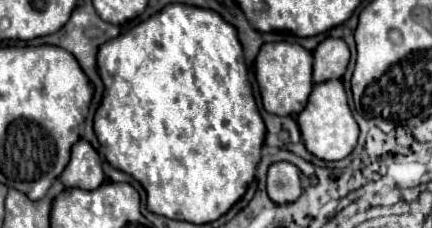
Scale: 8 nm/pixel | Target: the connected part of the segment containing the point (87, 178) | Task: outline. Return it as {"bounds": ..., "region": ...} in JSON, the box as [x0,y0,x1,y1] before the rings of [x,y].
{"bounds":[59,140,103,190],"region":[[[79,140],[71,150],[71,160],[59,178],[67,188],[95,190],[103,184],[103,168],[99,154],[87,140]]]}

